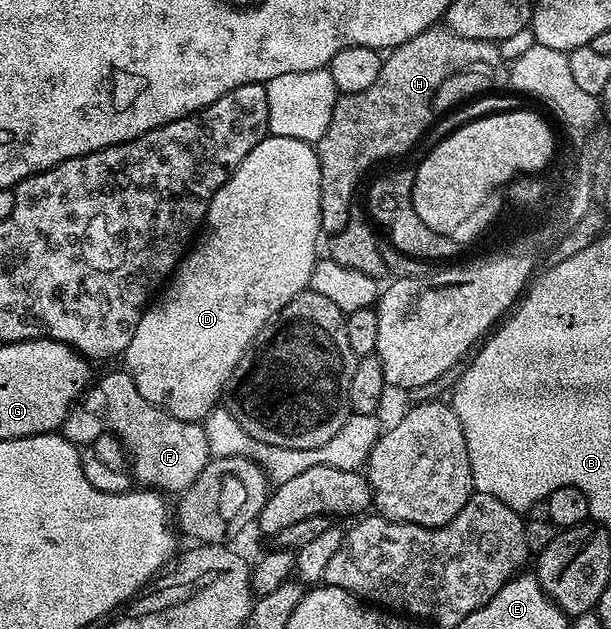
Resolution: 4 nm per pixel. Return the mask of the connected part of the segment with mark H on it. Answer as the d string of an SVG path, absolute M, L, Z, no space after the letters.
M436 24L428 28L425 32L421 32L417 36L413 36L413 40L405 40L405 44L395 47L384 57L383 67L377 75L377 84L373 84L373 88L365 88L365 92L353 92L340 96L335 101L333 108L333 116L329 120L329 128L325 132L325 136L321 136L321 140L317 144L319 152L319 163L321 164L321 227L328 235L335 234L341 228L345 228L345 224L353 217L351 210L351 201L355 198L355 189L359 186L359 177L370 168L374 162L379 162L382 158L395 158L398 154L403 154L446 110L454 108L458 102L463 102L466 98L471 98L474 94L487 94L490 90L495 90L498 86L506 87L509 82L509 62L503 58L500 47L493 42L485 40L469 40L469 36L457 36L452 30L448 30L446 25Z

